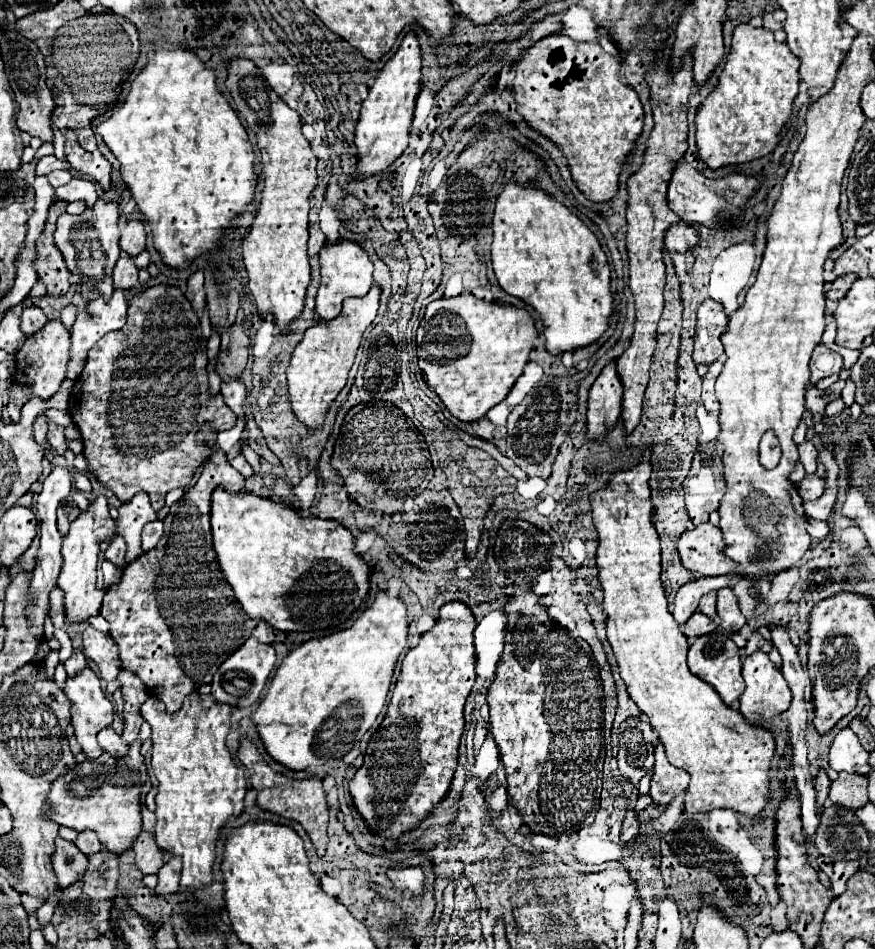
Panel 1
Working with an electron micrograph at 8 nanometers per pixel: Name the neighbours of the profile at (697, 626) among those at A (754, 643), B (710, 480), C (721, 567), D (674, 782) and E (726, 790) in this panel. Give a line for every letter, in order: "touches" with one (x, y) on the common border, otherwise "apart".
A: apart
B: apart
C: apart
D: apart
E: touches (682, 632)

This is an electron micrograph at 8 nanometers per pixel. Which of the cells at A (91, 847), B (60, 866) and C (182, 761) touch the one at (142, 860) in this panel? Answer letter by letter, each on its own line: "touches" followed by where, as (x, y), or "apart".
A: apart
B: apart
C: touches (158, 844)

